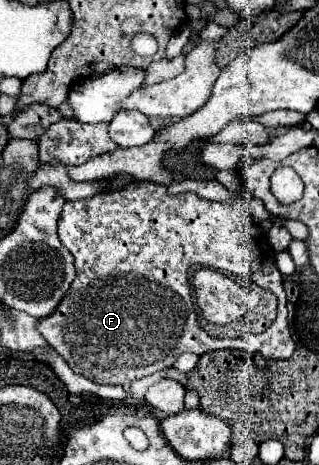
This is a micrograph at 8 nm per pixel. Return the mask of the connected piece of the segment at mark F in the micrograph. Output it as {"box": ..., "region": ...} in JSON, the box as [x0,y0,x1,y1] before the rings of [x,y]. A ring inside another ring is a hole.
{"box":[37,182,287,384],"region":[[[137,182],[123,188],[121,192],[117,190],[77,202],[65,202],[61,218],[61,242],[67,250],[71,250],[77,262],[77,276],[61,304],[49,316],[45,316],[45,320],[37,320],[37,330],[41,336],[45,336],[49,346],[59,352],[59,356],[71,366],[73,372],[97,384],[127,384],[173,366],[177,356],[183,352],[201,356],[205,352],[213,352],[209,350],[211,346],[221,344],[221,338],[211,338],[197,324],[187,280],[187,272],[195,264],[207,266],[195,272],[193,290],[201,314],[209,324],[225,326],[237,322],[261,304],[257,290],[241,286],[217,270],[251,280],[257,286],[271,290],[281,300],[281,304],[287,302],[283,292],[283,276],[273,264],[275,250],[267,242],[265,234],[251,222],[247,204],[243,200],[211,202],[199,198],[197,194],[171,196],[161,184]]]}

